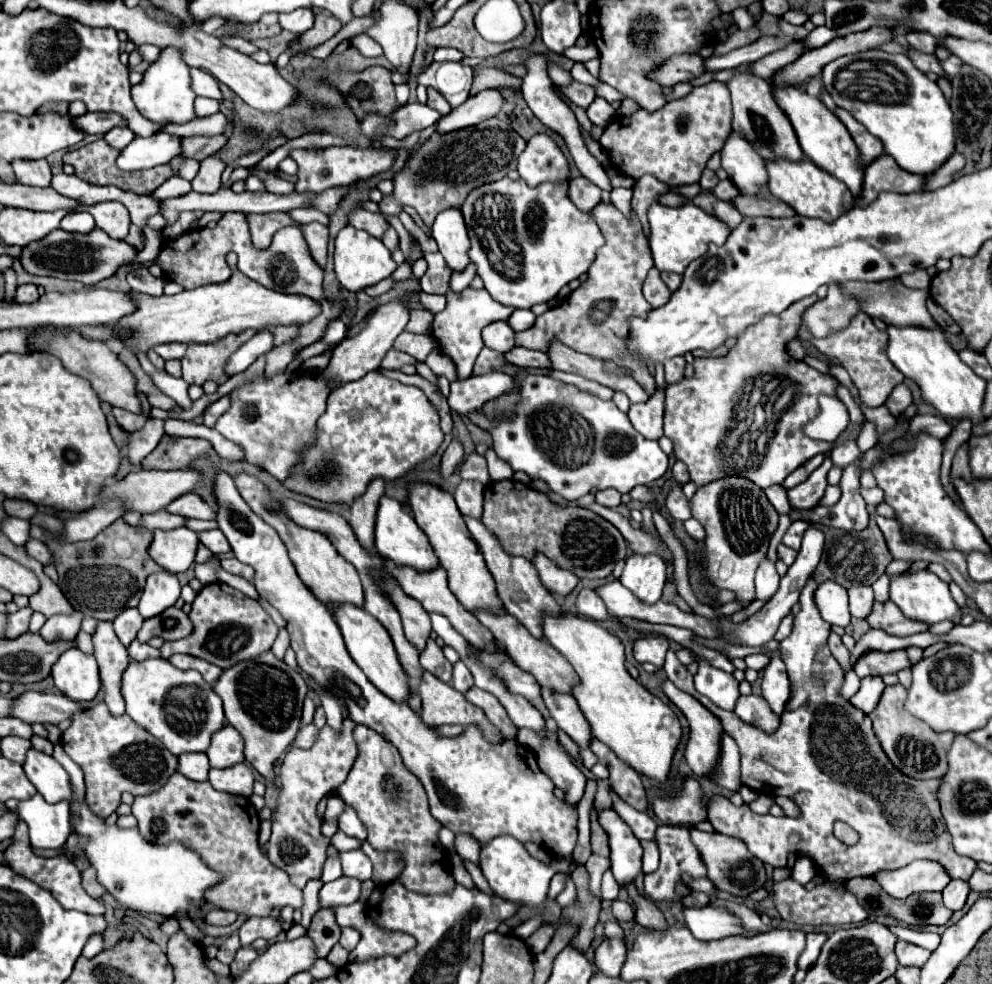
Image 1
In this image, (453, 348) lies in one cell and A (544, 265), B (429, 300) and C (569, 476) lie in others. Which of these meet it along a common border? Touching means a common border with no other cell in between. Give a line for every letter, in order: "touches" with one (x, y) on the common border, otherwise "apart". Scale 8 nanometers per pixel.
A: touches (496, 300)
B: touches (444, 306)
C: touches (466, 378)

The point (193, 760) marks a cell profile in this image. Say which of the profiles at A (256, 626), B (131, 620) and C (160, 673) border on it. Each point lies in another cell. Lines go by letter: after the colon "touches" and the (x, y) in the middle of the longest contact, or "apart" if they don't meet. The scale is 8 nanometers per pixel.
A: apart
B: apart
C: touches (192, 752)

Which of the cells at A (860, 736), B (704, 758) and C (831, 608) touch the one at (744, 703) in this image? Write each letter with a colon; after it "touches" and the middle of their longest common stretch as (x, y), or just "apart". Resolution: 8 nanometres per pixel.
A: touches (755, 725)
B: apart
C: apart

